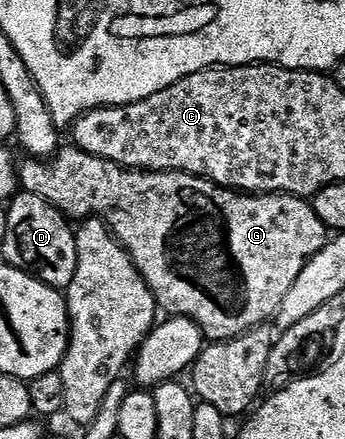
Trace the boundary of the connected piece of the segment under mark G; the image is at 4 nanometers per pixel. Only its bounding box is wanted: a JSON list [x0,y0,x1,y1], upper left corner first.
[17,144,329,342]

